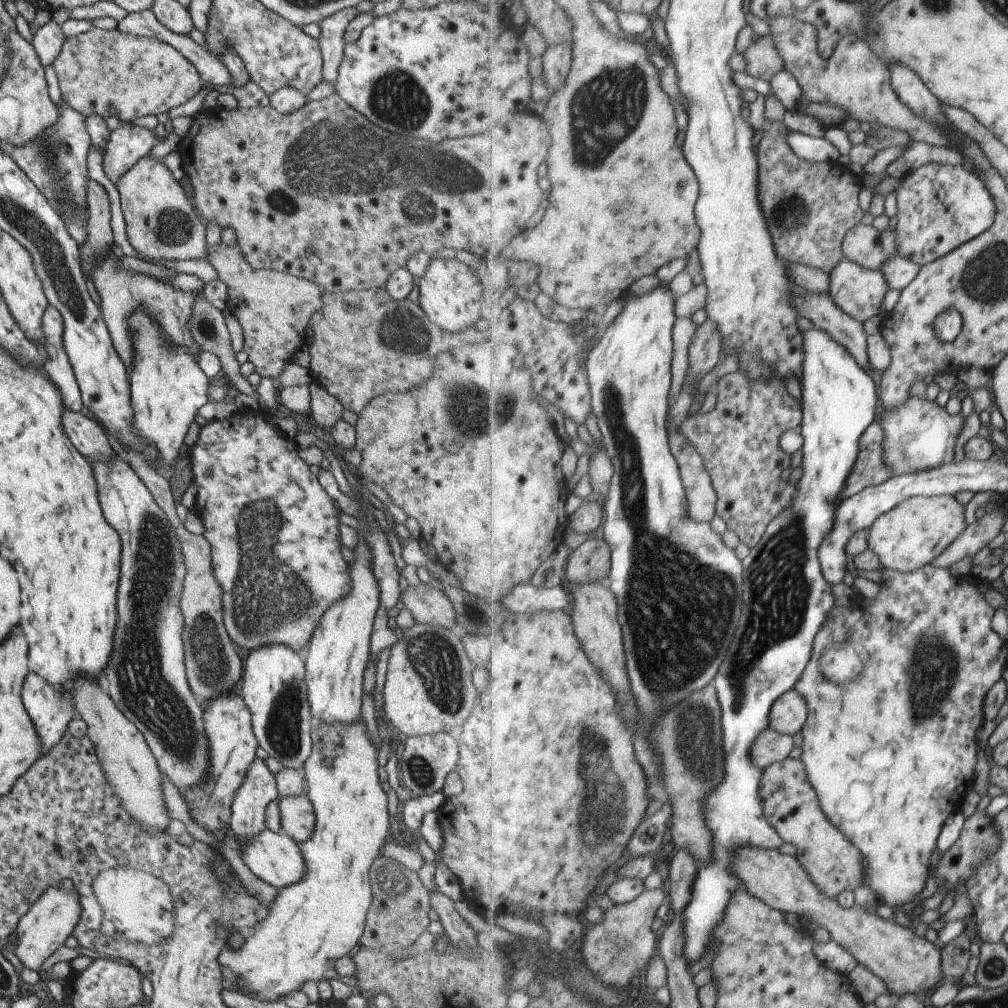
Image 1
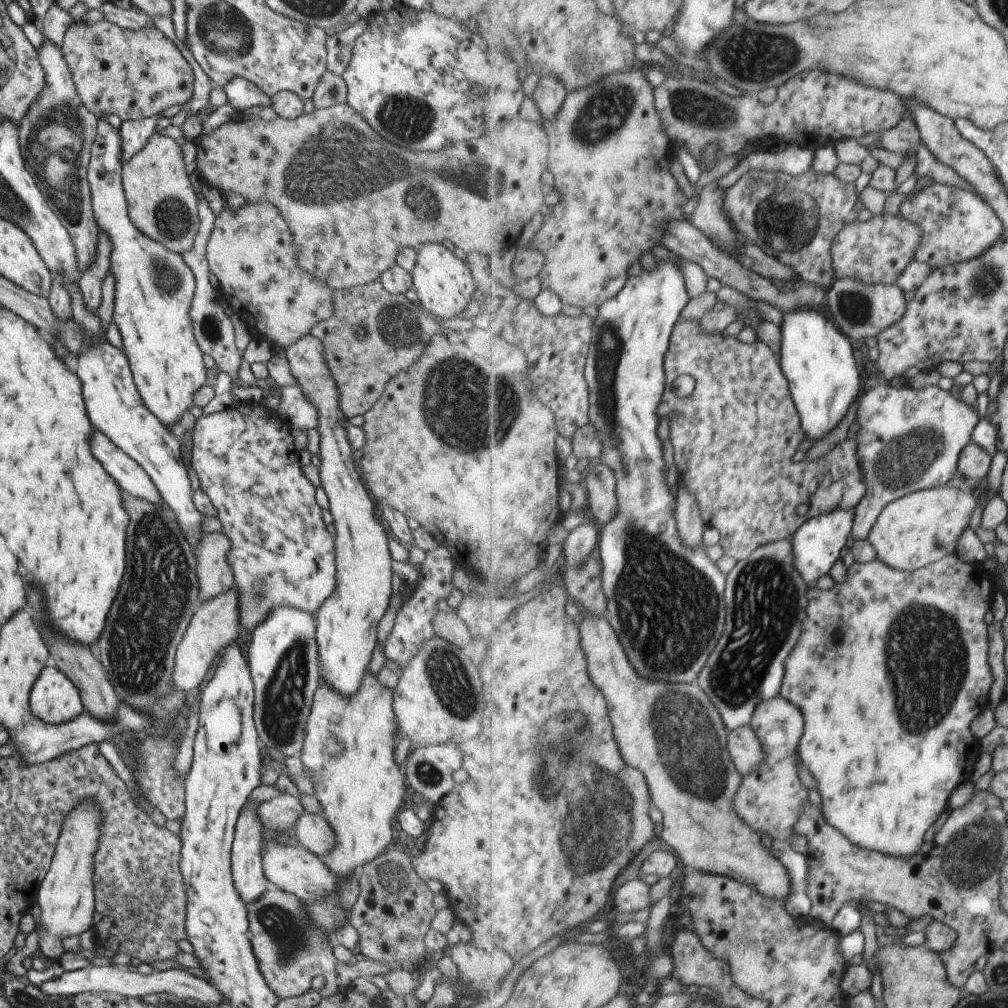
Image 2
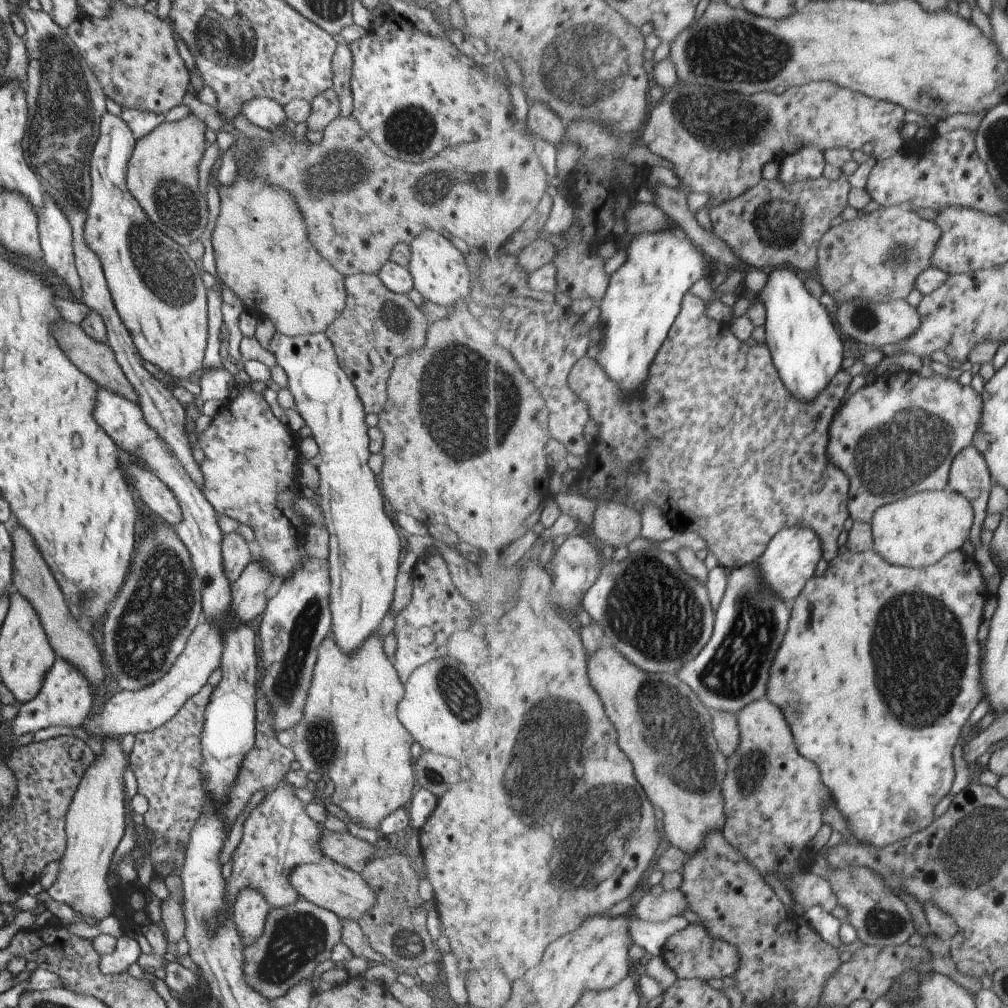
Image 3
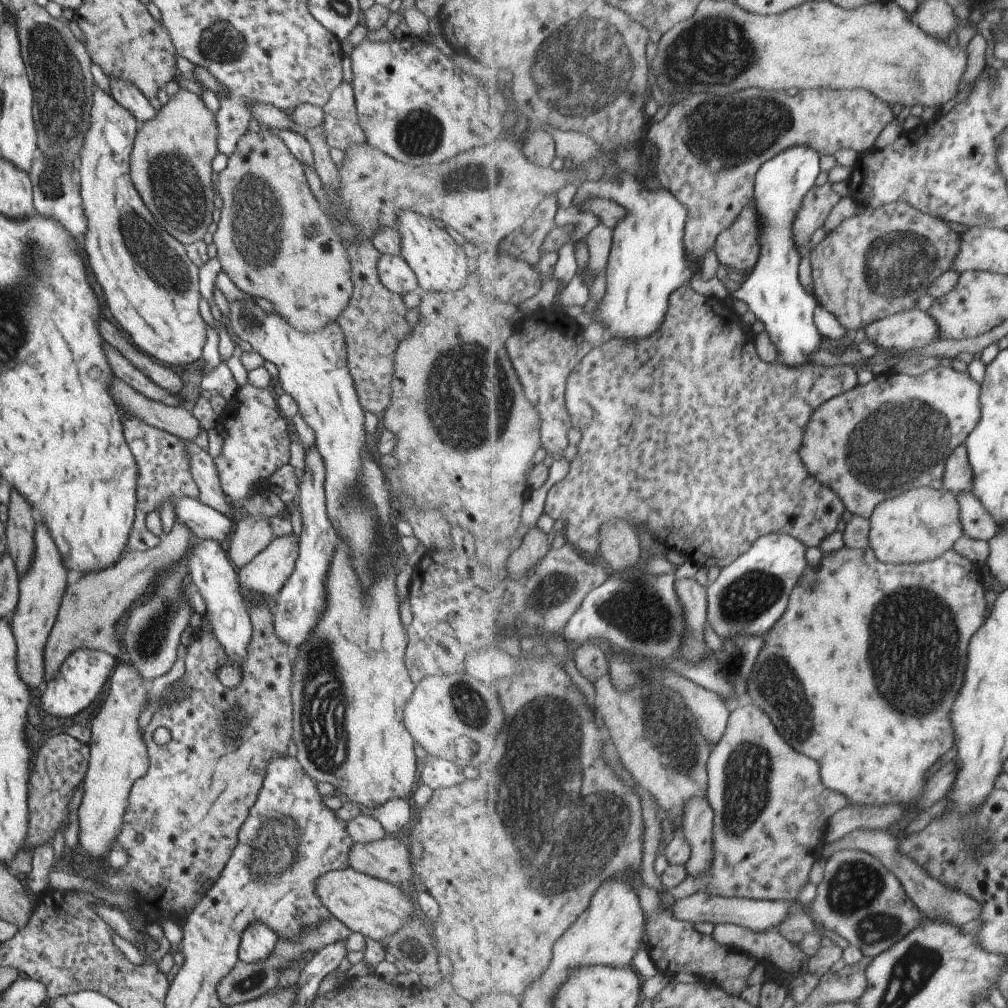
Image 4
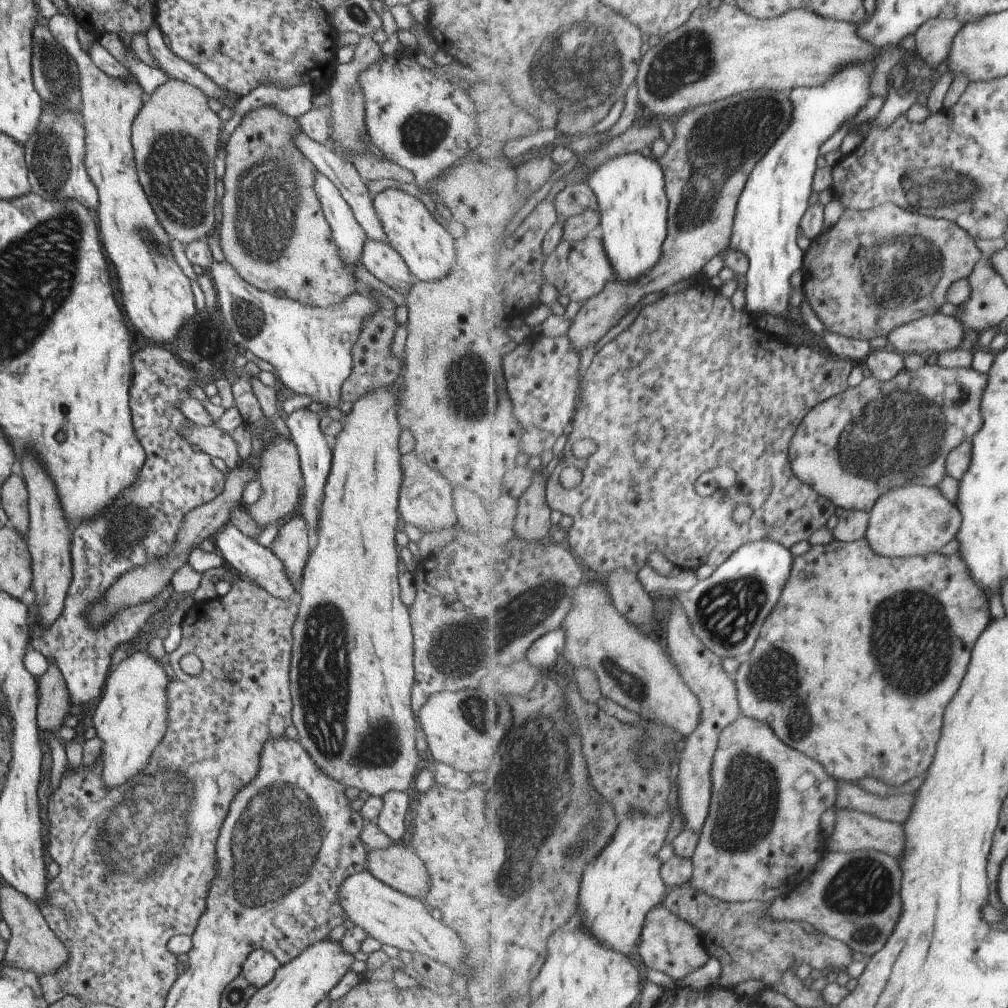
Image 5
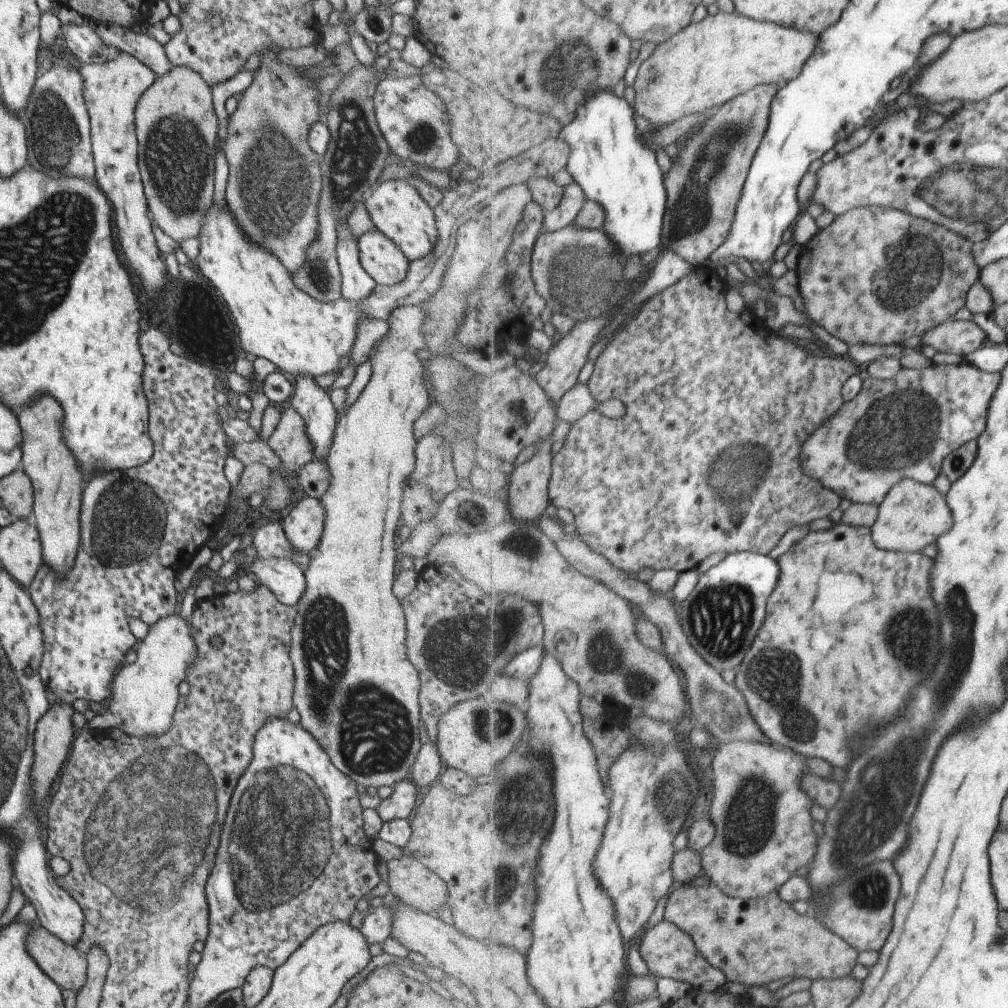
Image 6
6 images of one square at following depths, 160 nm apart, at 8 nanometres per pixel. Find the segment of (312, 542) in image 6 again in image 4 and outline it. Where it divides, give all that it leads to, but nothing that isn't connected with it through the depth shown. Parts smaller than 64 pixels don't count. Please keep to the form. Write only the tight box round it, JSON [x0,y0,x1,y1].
[237,532,298,598]

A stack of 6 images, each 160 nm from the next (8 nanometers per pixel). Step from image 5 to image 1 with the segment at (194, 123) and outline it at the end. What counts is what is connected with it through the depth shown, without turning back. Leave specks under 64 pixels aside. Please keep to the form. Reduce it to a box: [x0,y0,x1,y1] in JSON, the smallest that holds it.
[114,155,207,262]

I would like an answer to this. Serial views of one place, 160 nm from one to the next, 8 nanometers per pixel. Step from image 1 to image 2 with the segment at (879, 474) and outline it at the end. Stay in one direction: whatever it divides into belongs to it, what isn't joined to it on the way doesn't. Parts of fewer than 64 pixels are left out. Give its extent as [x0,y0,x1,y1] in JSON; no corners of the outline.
[658,318,866,562]

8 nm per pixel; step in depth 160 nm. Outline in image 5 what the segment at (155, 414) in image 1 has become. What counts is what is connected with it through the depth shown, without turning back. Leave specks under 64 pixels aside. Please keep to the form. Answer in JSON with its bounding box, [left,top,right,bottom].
[44,13,196,347]

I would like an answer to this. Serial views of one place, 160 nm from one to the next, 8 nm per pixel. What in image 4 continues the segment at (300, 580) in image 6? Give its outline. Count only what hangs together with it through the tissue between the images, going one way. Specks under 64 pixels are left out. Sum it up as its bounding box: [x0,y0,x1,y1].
[172,499,234,546]

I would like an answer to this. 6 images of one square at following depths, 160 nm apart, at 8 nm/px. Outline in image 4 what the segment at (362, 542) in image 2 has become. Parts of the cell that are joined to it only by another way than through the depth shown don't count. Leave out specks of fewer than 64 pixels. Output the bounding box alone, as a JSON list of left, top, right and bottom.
[224,299,375,587]

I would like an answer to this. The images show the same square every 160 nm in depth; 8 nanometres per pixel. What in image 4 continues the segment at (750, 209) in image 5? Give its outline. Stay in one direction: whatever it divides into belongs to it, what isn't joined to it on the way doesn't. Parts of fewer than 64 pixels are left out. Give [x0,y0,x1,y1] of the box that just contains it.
[733,146,822,365]

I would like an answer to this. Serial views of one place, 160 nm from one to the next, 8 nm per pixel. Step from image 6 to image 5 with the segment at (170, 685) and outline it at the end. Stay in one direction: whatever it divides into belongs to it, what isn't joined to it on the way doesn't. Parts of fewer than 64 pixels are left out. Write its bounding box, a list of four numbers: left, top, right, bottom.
[92,649,170,789]

